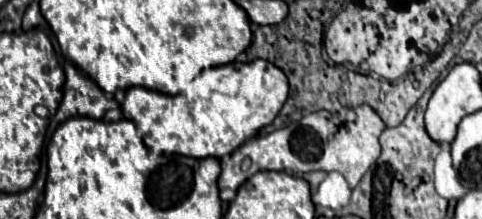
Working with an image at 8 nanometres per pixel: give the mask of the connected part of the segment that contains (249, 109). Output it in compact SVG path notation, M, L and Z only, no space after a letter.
M265 59L251 63L229 63L205 69L189 93L165 95L145 87L125 91L121 119L135 123L137 133L149 151L159 155L187 155L195 159L221 159L233 153L243 141L257 135L281 111L289 93L285 73Z

